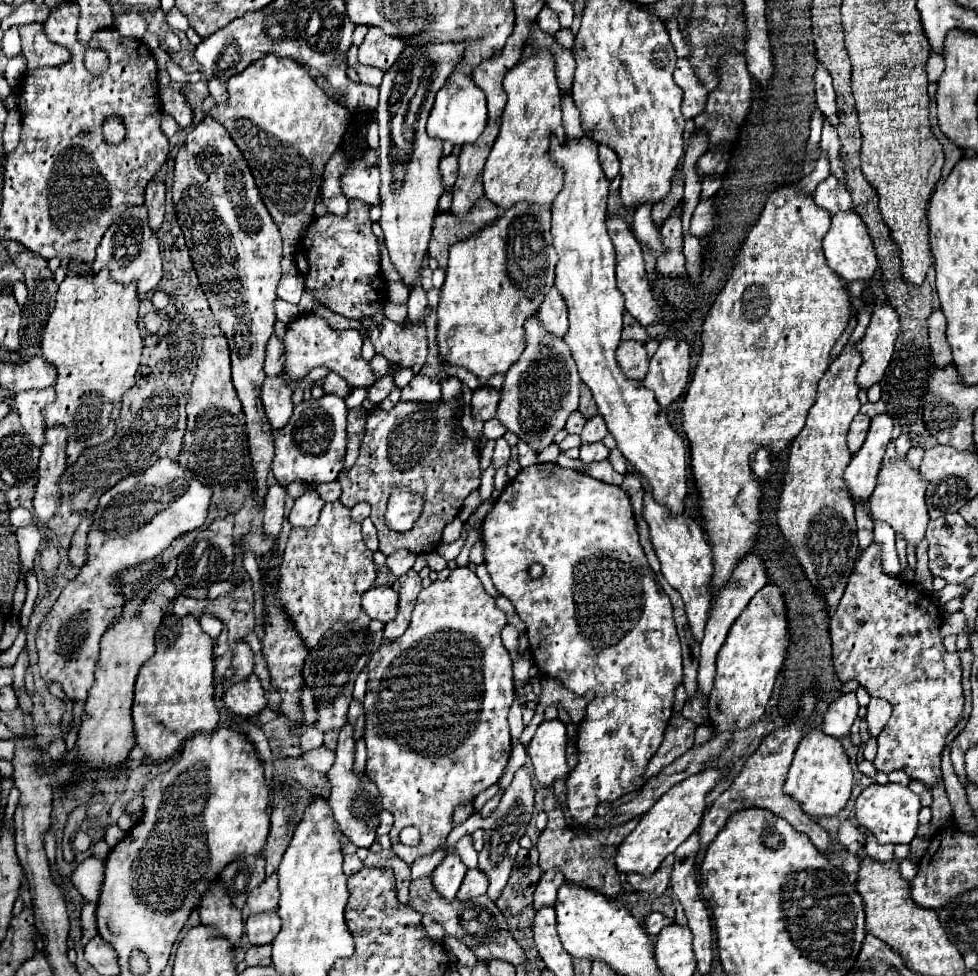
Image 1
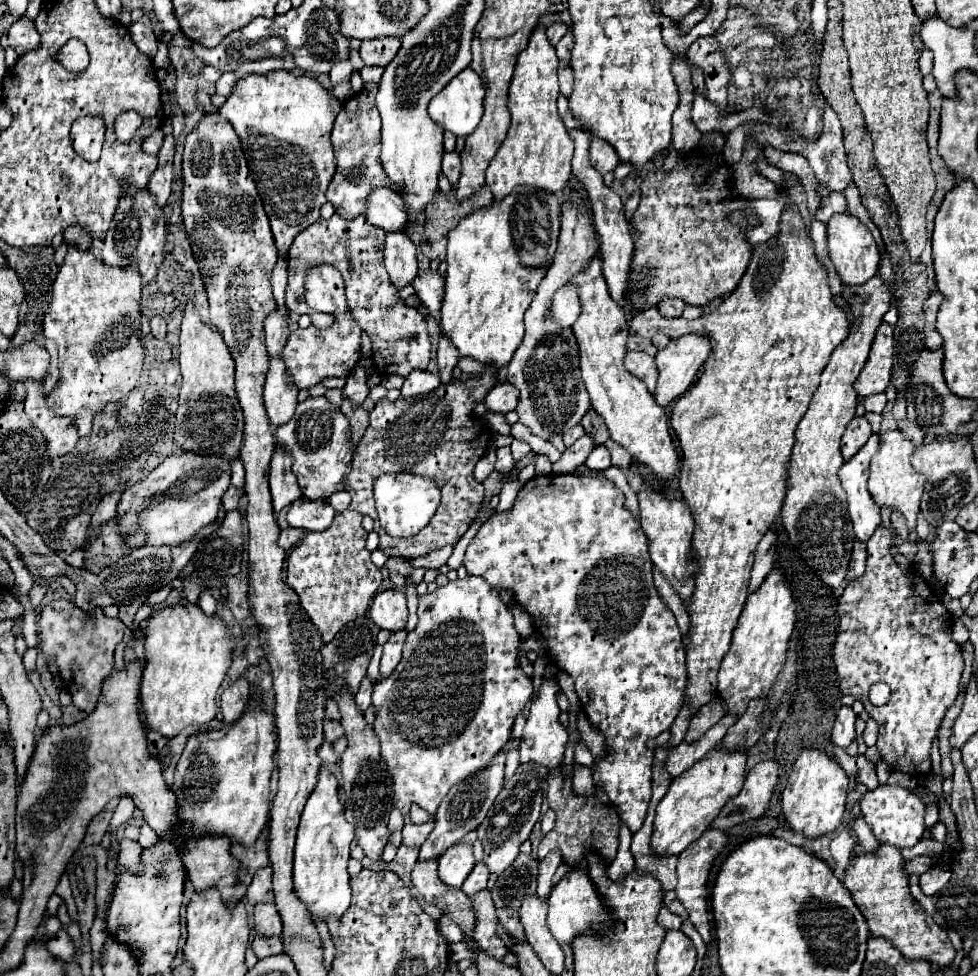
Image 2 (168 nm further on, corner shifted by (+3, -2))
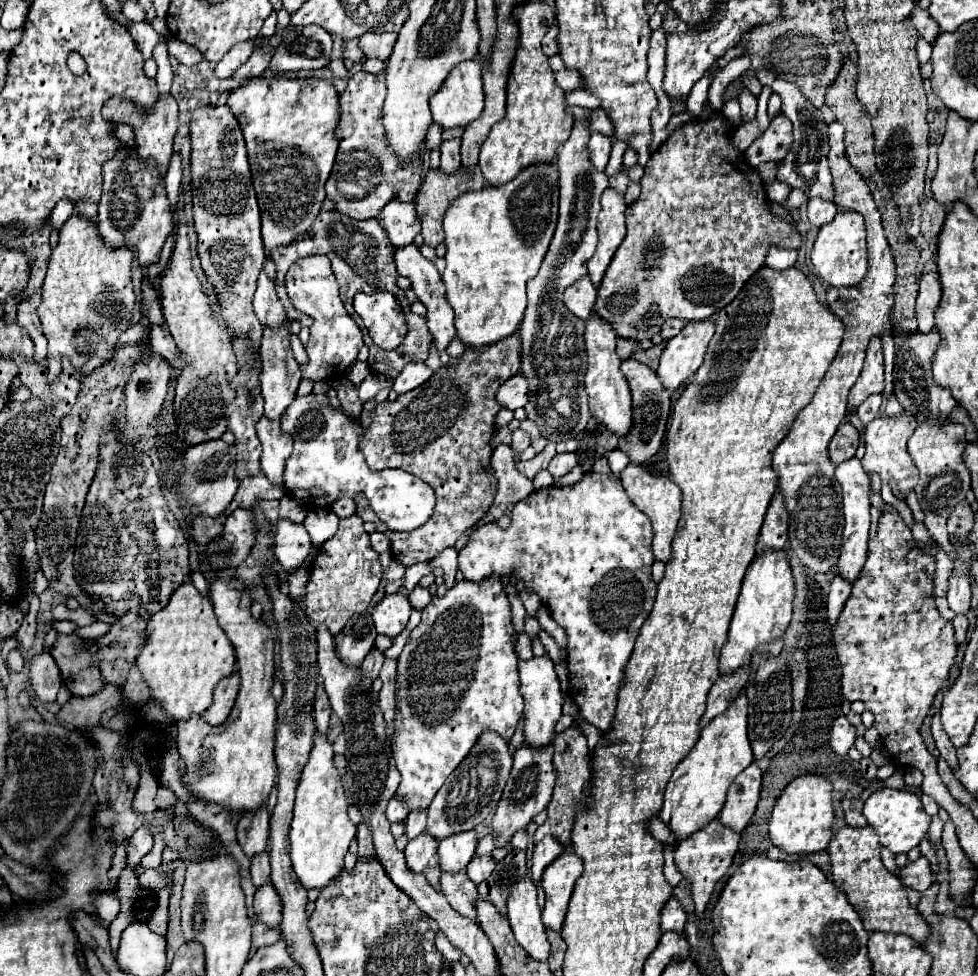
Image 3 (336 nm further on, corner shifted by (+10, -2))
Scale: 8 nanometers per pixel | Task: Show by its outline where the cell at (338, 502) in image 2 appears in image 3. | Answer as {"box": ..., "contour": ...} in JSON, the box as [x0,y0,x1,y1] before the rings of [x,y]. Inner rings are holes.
{"box":[331,498,355,518],"contour":[[[339,498],[339,500],[331,506],[331,510],[333,510],[339,518],[345,518],[345,516],[355,514],[355,502],[349,500],[349,498]]]}

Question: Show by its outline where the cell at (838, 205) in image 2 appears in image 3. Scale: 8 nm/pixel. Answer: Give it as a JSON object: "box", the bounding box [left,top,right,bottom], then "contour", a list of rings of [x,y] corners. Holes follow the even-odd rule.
{"box":[807,198,837,226],"contour":[[[811,198],[807,202],[807,216],[813,226],[829,224],[835,218],[835,214],[837,214],[837,206],[833,202],[827,202],[823,198]]]}

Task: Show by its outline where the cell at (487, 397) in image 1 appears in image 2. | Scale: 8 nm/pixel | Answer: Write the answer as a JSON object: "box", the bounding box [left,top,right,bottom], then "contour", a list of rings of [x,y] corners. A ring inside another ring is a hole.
{"box":[484,382,518,414],"contour":[[[508,382],[496,384],[484,398],[484,406],[492,414],[506,414],[518,404],[518,390]]]}

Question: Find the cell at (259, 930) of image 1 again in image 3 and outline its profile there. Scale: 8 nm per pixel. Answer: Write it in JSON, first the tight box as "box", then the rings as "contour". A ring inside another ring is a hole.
{"box":[253,880,283,926],"contour":[[[271,880],[265,882],[261,888],[257,888],[253,908],[255,908],[259,922],[263,922],[267,926],[279,924],[279,914],[283,910],[283,902],[279,902],[279,894],[275,894],[275,886],[271,886]]]}

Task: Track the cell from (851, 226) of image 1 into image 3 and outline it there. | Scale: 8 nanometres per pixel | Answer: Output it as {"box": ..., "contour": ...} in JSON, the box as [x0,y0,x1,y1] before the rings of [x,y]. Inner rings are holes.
{"box":[811,210,867,286],"contour":[[[847,210],[847,212],[839,212],[833,218],[833,222],[821,226],[813,244],[811,262],[815,272],[831,286],[857,286],[867,274],[867,246],[865,246],[863,216]]]}

